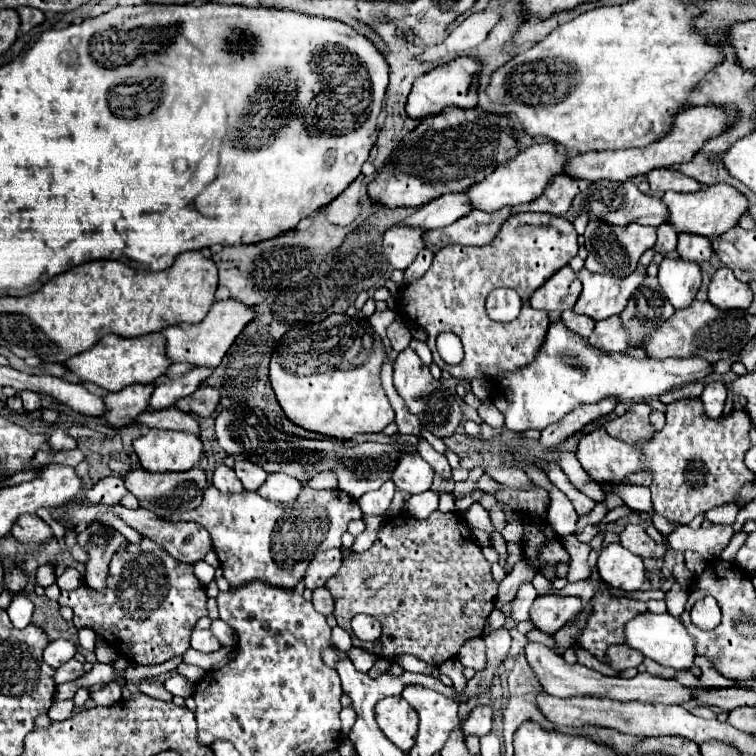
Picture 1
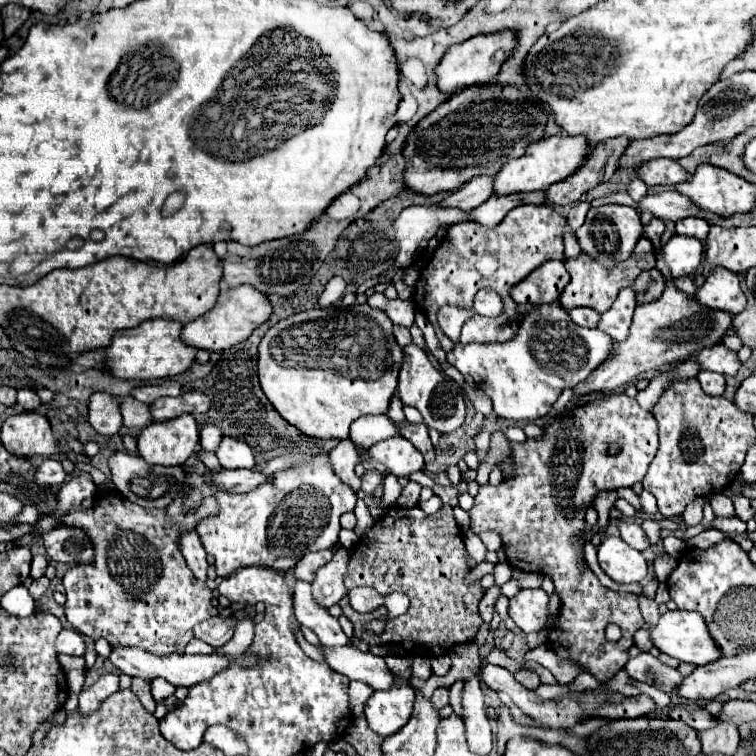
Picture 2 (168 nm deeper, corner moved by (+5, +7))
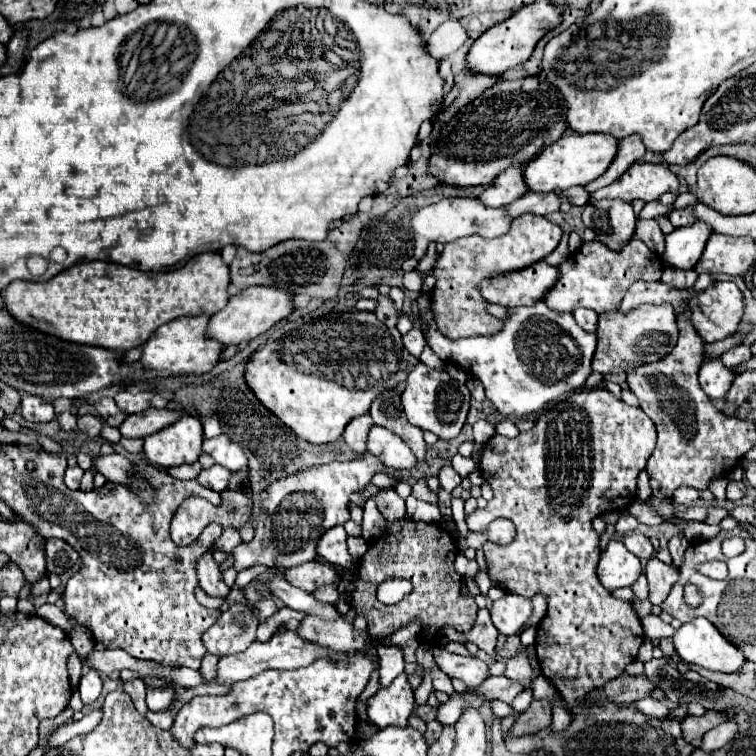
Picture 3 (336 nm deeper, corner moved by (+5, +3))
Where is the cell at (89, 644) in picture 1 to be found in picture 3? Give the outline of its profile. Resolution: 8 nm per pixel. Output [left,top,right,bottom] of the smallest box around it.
[79,669,101,705]

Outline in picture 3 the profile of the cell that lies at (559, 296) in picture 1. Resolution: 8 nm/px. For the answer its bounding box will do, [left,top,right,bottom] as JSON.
[481,261,559,307]

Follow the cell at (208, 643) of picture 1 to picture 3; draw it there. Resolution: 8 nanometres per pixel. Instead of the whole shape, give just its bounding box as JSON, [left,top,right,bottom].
[203,605,259,657]

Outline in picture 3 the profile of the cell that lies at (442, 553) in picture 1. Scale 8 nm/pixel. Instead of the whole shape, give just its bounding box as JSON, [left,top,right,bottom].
[351,519,477,641]

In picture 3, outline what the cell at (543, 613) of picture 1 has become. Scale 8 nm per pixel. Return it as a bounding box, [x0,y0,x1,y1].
[491,593,533,635]

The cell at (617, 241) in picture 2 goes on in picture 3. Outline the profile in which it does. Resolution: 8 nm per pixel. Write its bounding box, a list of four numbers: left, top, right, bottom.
[583,199,635,251]

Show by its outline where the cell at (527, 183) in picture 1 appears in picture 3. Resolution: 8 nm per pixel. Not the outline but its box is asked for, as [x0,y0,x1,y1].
[523,133,617,193]

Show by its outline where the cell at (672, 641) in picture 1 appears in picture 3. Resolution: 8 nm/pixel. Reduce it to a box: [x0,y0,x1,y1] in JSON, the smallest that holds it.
[671,617,745,673]

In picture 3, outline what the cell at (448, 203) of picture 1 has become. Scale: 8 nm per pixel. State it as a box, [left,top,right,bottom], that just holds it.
[477,167,527,207]

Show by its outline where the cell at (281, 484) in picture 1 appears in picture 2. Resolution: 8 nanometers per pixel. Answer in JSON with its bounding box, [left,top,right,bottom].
[209,469,271,493]

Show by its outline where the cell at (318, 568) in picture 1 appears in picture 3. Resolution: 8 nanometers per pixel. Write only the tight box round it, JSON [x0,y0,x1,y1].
[285,561,339,593]

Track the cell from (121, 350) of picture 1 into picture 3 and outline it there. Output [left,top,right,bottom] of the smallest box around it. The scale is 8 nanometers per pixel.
[141,315,223,377]

